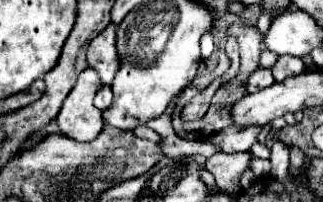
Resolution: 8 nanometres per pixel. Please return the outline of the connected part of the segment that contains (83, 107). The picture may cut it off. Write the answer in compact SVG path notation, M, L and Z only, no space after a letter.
M87 68L81 72L75 88L69 92L59 116L55 118L65 136L77 142L91 142L99 136L105 122L101 112L93 106L93 98L101 86L103 84L95 70Z

